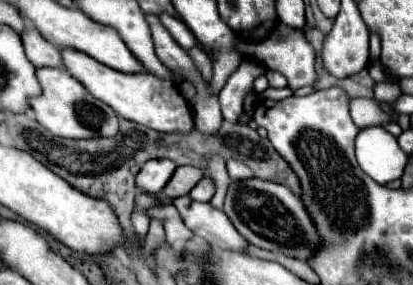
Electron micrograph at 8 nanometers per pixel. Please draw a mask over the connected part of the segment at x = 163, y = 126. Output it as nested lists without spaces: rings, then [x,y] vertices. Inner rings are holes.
[[[60,50],[62,52],[62,62],[64,68],[78,78],[78,82],[82,82],[82,86],[86,86],[86,90],[90,90],[90,94],[94,94],[98,100],[106,102],[108,106],[112,106],[112,110],[136,124],[148,126],[152,130],[158,132],[190,132],[194,122],[192,122],[192,110],[188,106],[188,102],[180,96],[176,84],[172,80],[162,80],[154,74],[142,72],[142,74],[124,74],[118,70],[112,70],[104,64],[100,64],[98,60],[90,58],[88,54],[82,54],[80,50]]]

